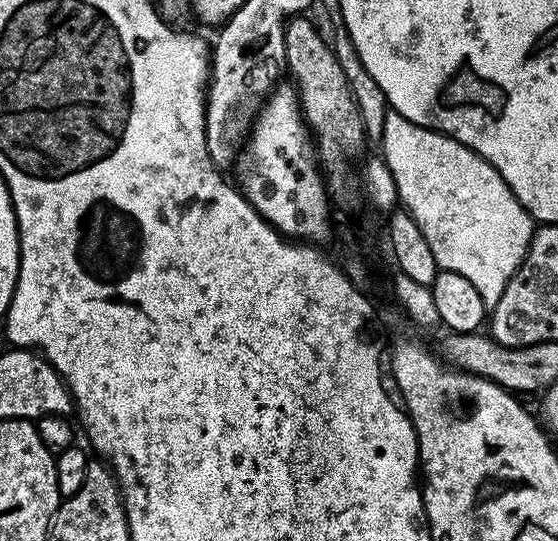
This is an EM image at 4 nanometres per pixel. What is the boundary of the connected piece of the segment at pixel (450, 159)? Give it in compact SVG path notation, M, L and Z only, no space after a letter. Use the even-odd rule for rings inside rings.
M389 110L387 114L388 116L384 119L384 128L380 131L380 147L384 150L382 152L384 164L387 165L390 173L394 177L396 193L403 210L409 211L414 217L414 221L418 223L418 229L422 229L422 234L426 237L426 241L434 253L434 261L436 262L437 268L442 271L462 273L462 277L466 277L470 281L470 285L474 285L474 289L478 289L478 297L482 297L485 308L491 309L496 307L498 305L498 297L502 297L502 289L506 289L510 277L514 277L514 273L522 265L522 261L528 252L528 246L532 240L532 232L534 230L532 216L520 204L518 197L514 197L510 185L506 185L506 181L502 181L500 174L478 153L474 153L466 145L454 141L449 135L443 135L440 131L431 131L429 127L414 125L414 121L406 121L406 117L402 117L394 110Z

